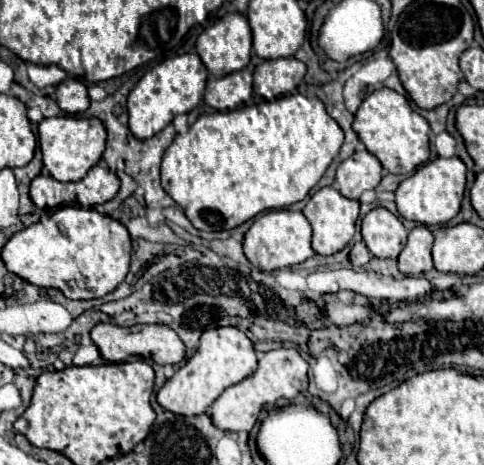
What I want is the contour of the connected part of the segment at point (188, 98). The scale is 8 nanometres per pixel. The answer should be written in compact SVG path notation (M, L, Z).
M182 54L156 64L140 78L136 88L128 94L126 106L130 132L138 140L146 140L158 134L164 126L168 126L176 114L188 114L202 102L206 78L208 70L204 70L204 64L200 62L198 54Z

